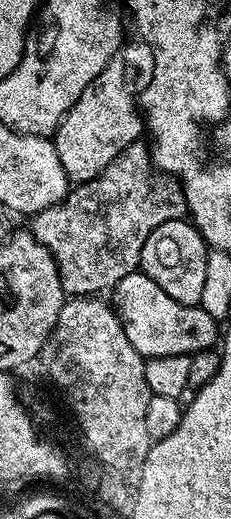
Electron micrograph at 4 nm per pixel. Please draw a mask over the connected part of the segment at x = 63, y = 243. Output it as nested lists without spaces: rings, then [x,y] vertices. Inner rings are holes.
[[[143,140],[135,141],[94,180],[77,184],[60,204],[46,207],[31,218],[30,231],[54,255],[60,268],[60,282],[69,298],[100,295],[103,289],[115,289],[123,277],[137,272],[142,247],[146,239],[150,239],[150,231],[188,213],[183,188],[173,178],[154,171],[149,146],[144,144]]]

